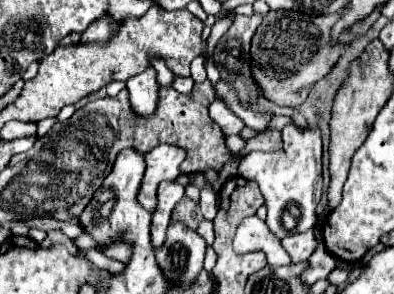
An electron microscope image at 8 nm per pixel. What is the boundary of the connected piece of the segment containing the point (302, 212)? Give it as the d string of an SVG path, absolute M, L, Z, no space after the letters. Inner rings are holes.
M285 126L283 128L283 148L277 152L249 152L241 158L237 174L243 178L251 178L259 184L261 194L265 198L267 206L267 226L277 238L285 238L287 234L297 234L305 230L315 230L319 226L317 216L317 204L321 200L323 190L323 170L321 170L321 154L323 154L323 142L321 142L321 130L315 128L297 128L297 126ZM283 212L289 212L297 226L293 230L287 230L283 224Z

